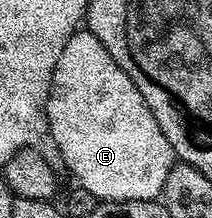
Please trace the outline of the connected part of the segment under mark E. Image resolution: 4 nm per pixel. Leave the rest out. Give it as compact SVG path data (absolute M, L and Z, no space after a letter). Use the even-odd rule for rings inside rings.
M80 30L71 35L69 42L65 42L65 50L61 50L61 58L57 58L57 66L53 70L51 93L47 99L47 121L53 142L57 142L57 150L63 159L63 168L75 175L76 182L88 192L88 197L99 202L153 200L162 197L165 178L169 178L169 170L177 163L175 151L173 146L169 146L169 138L165 138L165 134L161 134L161 126L157 126L157 118L153 118L153 110L149 110L145 98L141 98L141 90L137 90L133 78L129 78L129 74L125 74L125 70L121 70L121 66L117 66L113 54L109 54L109 50L105 50L105 46L97 38L97 34Z

